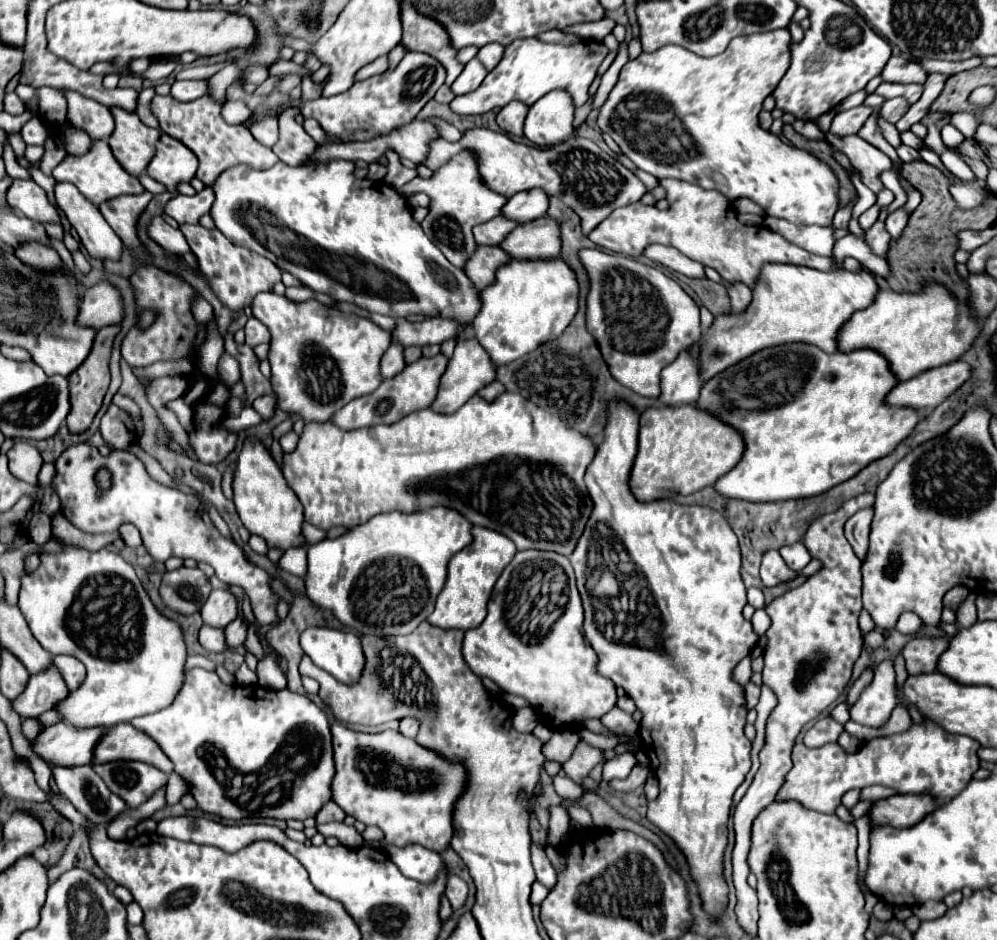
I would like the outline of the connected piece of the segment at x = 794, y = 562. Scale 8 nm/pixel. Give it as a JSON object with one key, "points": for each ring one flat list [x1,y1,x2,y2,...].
{"points":[[796,542,796,544,790,544,790,546,782,546,780,554,782,554,784,562,794,570,802,570,812,560,808,550,802,546,802,542]]}

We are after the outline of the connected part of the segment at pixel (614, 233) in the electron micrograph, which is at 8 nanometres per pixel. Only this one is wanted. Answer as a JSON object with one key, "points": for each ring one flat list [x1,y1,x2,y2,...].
{"points":[[666,180,666,202,668,202,668,208,666,210,658,210,654,206,642,206,642,204,628,204,624,208,616,208,606,220,602,220,590,234,588,238,596,244,598,247,606,248,612,252,618,252,618,254,624,254,624,256,632,256,632,258,638,258,642,256,642,250,648,246,648,244,666,244,666,246,672,246,672,248,678,248,682,254,686,254,688,258,704,264,704,266,710,266,714,268,726,282,744,282,748,286,754,284,754,280,758,278,760,274,760,268,768,262,788,262,788,264,796,264,802,266,808,266,821,271,830,271,833,268,840,268,842,260,846,256,852,256,856,260,860,260,864,266,868,266,872,272,876,272,878,276,882,278,888,278,890,274,890,266,886,260,874,256,866,244,864,244,864,238,854,238,852,234,840,238,836,242,836,254,830,257,811,255,802,248,786,242,780,234,764,228,764,226,742,226,738,220,736,220,736,214,730,210,730,202,726,196,722,196,718,190,704,190,696,184,688,184,688,182,682,182,682,180]]}

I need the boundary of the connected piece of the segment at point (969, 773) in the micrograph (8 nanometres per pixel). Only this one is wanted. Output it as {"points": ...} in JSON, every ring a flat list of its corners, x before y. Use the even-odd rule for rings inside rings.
{"points":[[924,722,922,726,914,724,908,732,904,734,894,734,894,736,884,736,884,738,874,738,868,740,856,754,846,754,838,744,828,744,822,748,806,748,804,744,796,744,792,750,792,770,786,774,786,782,782,790,778,792,778,800,798,800,802,806,816,810,816,812,830,812,830,808,840,804,840,796,846,790,852,788,864,788,872,784,888,786,894,788,898,794,930,794,934,800,942,802,944,798,956,796,974,776,978,770,978,756,976,750,980,744,968,736,952,736,938,728,934,722]]}

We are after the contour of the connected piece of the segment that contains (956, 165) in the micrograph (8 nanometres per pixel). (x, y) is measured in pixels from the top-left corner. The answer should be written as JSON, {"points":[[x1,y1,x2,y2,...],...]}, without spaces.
{"points":[[944,152,944,154,940,156,940,160,942,160,942,164,944,164,954,176,960,176,960,178,966,178,966,180,976,178,976,176,972,174,972,170,970,170,958,156,954,156,954,154,950,154,950,152]]}

